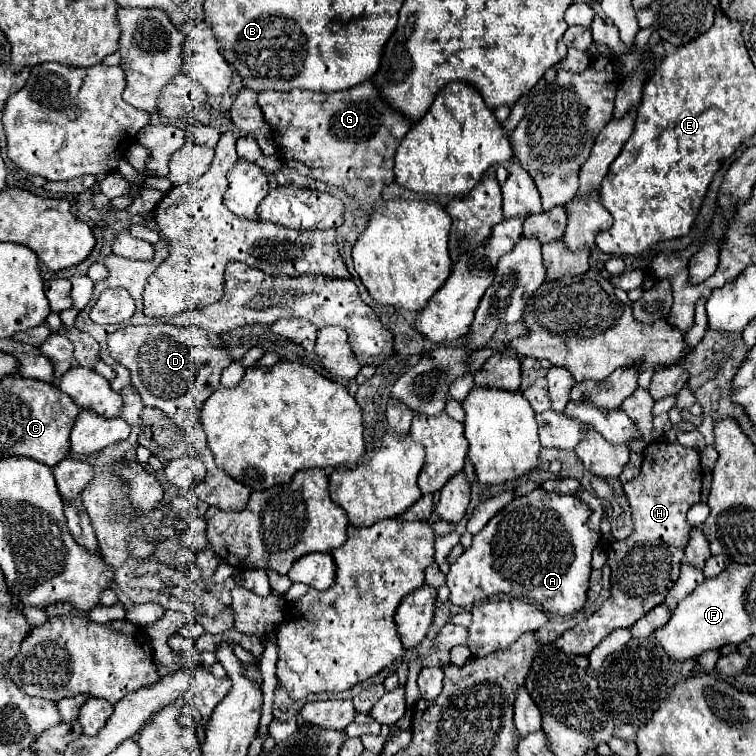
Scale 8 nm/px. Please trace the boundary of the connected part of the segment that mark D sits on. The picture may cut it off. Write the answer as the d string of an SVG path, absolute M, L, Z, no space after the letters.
M137 325L137 327L121 327L113 335L107 337L107 349L109 355L127 367L131 371L131 385L139 391L143 405L157 407L161 409L175 425L189 429L189 427L201 427L199 417L201 417L201 407L207 401L207 397L221 387L219 379L225 367L233 363L231 353L221 347L215 349L207 337L205 331L197 327L175 327L175 325Z

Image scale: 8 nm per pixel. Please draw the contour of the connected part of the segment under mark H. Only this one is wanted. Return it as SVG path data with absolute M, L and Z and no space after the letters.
M669 441L649 443L643 451L641 473L623 487L633 511L635 531L629 539L613 541L607 549L607 563L613 571L611 597L595 615L565 631L555 641L555 645L567 655L587 657L613 629L633 627L637 619L665 601L667 591L679 577L681 559L685 555L683 547L691 531L685 515L695 503L699 503L701 495L699 451Z

